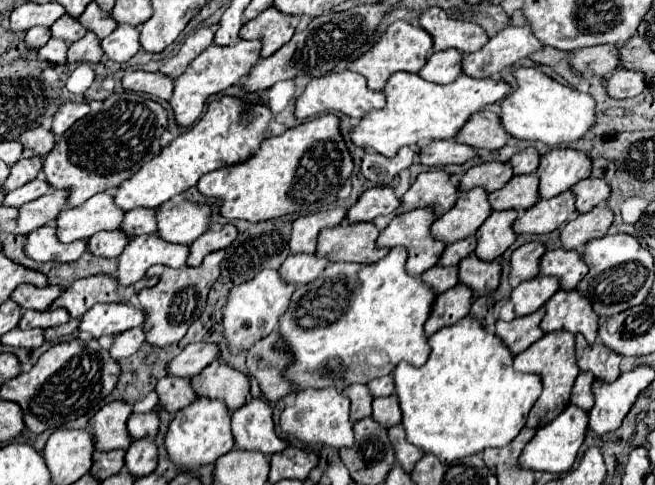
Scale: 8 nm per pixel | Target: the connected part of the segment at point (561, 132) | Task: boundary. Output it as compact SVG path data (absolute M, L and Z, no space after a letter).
M521 67L515 71L515 77L519 83L517 89L513 89L501 103L501 123L515 139L541 141L549 147L557 147L561 143L579 141L591 127L595 127L595 99L589 93L557 83L539 67Z

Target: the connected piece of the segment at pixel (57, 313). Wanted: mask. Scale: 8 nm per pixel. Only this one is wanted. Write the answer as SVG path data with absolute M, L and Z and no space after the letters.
M51 309L51 311L25 311L23 317L21 317L21 323L19 327L21 329L31 329L31 327L57 327L57 325L63 325L71 319L71 315L65 311L65 309Z

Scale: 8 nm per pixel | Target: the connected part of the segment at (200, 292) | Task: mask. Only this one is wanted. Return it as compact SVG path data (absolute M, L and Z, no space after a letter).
M223 249L209 253L199 267L171 269L164 265L154 265L146 272L146 277L157 276L159 283L155 287L143 289L139 293L139 303L147 313L143 329L147 333L147 343L155 347L165 347L183 339L193 321L199 319L207 305L207 293L219 277L219 263L223 261Z

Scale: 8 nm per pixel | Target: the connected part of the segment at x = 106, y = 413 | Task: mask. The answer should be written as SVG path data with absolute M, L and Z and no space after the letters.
M123 401L107 403L93 415L87 429L95 435L95 451L127 449L131 445L131 439L125 429L129 415L131 405Z

